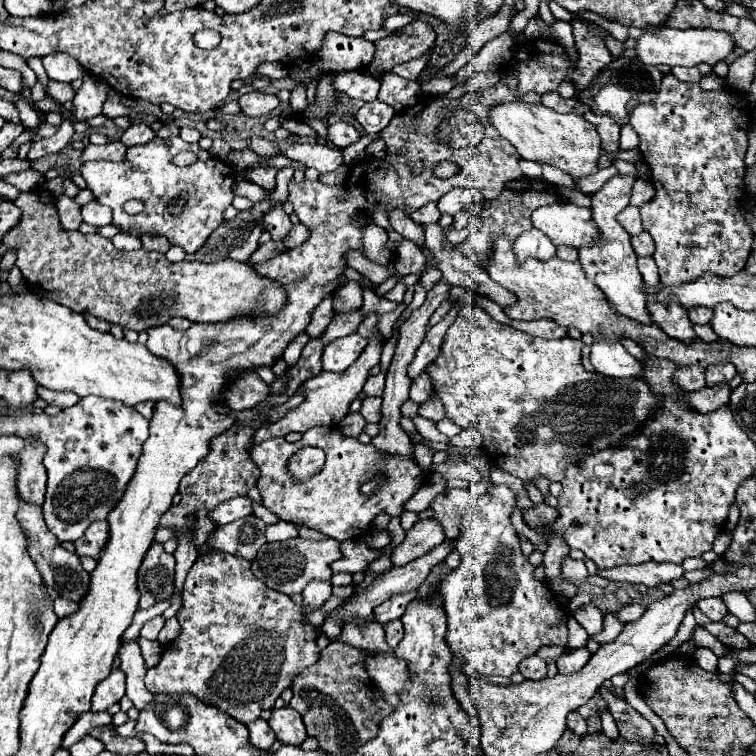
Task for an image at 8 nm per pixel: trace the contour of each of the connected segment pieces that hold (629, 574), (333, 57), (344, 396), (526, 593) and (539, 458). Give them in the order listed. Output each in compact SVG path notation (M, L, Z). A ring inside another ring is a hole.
M645 562L639 566L615 566L609 570L599 570L599 576L613 580L613 582L631 582L631 584L645 584L645 586L657 586L661 582L671 582L683 576L683 568L679 564L657 564L657 562Z
M329 32L313 64L323 72L361 70L369 64L369 60L373 60L373 54L373 42L367 42L365 38L349 38L337 32Z
M373 336L369 338L367 348L363 350L361 358L357 358L357 362L353 362L353 366L349 366L349 370L341 372L341 374L333 374L333 372L321 372L313 378L307 378L301 384L301 394L305 396L305 400L291 408L283 418L275 420L275 422L267 422L261 428L257 428L257 432L253 434L253 444L261 444L263 440L269 438L279 438L279 436L287 436L289 432L305 432L313 426L335 426L339 424L347 414L349 414L349 406L351 402L357 398L357 394L363 390L363 384L369 376L369 370L379 364L381 358L381 348L383 348L383 338Z
M493 484L485 494L479 496L479 500L481 502L477 504L475 516L467 522L461 538L455 544L455 548L461 552L461 564L459 568L451 570L439 590L443 608L447 612L445 640L451 652L461 656L479 674L497 674L509 678L517 672L519 662L533 656L541 646L567 646L567 614L563 614L559 608L557 596L549 590L549 586L533 580L533 566L519 548L519 538L511 524L511 512L517 500L513 488Z
M467 306L459 312L457 320L449 326L447 334L445 334L445 340L443 340L443 346L441 346L441 354L427 366L427 372L431 376L431 382L433 382L433 390L439 394L439 398L443 400L443 406L445 406L445 416L449 420L453 420L457 426L461 428L475 428L483 434L483 450L489 454L491 462L501 468L503 472L509 472L511 476L517 476L523 484L527 482L535 482L539 476L545 476L549 482L561 482L565 478L565 472L567 472L567 466L573 464L573 462L579 462L583 456L587 456L587 452L597 452L597 450L603 450L607 446L617 446L623 438L635 434L639 430L639 426L643 426L651 416L653 412L661 406L663 398L657 396L651 386L643 380L643 378L627 378L627 380L619 380L619 378L605 378L603 374L593 374L593 372L587 372L583 366L581 366L581 348L583 348L583 342L581 340L573 340L573 338L559 338L559 340L545 340L545 338L535 338L535 336L529 336L527 332L521 332L521 330L515 330L513 326L509 324L501 324L497 320L493 320L483 308L479 306Z

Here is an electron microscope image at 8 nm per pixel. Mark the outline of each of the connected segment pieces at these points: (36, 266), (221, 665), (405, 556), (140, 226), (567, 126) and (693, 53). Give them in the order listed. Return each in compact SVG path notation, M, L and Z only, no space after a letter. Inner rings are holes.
M45 186L33 192L21 192L15 200L15 204L23 212L21 222L3 238L5 246L19 248L15 266L21 270L27 290L37 296L49 298L57 304L65 304L79 314L91 314L109 324L119 324L123 330L135 332L145 332L149 328L167 324L175 316L187 318L191 322L227 322L229 318L245 314L277 314L277 310L285 306L285 292L281 290L281 286L257 276L249 264L233 260L221 260L217 264L183 260L171 264L161 252L147 252L145 248L123 252L117 250L111 240L99 234L61 230L57 208L51 202L55 202L55 196Z
M207 552L207 554L201 554L197 558L197 562L191 566L189 574L187 574L187 580L185 580L185 586L183 586L183 608L177 612L177 620L181 624L181 634L177 640L173 640L167 650L163 652L159 664L151 670L147 670L145 674L145 686L151 694L157 694L157 692L189 692L193 696L197 696L201 702L205 704L211 704L211 706L217 706L219 710L225 710L229 716L233 716L237 722L241 724L249 724L253 720L259 718L259 714L263 710L271 710L275 700L279 698L279 694L291 686L293 678L307 666L313 666L317 660L319 660L319 648L317 648L317 628L307 622L305 614L301 612L301 608L285 594L281 592L275 592L275 590L269 590L261 580L257 580L251 572L251 562L245 560L245 558L237 558L237 556L231 556L231 554L221 554L221 552Z
M433 518L417 522L407 532L405 542L393 548L393 552L391 552L393 568L405 566L405 564L425 556L429 550L439 546L443 540L445 540L445 536L441 536L441 526L437 526L437 522Z
M153 138L143 146L127 148L123 162L85 162L81 174L93 192L95 200L113 210L113 224L129 234L151 234L167 236L171 244L181 246L185 252L199 250L209 238L209 234L221 226L223 210L231 206L233 200L233 182L235 170L223 160L211 156L207 150L201 150L199 144L189 144L177 138ZM179 152L195 152L199 162L187 168L179 168L171 158ZM127 200L141 200L145 204L143 212L129 216L123 210Z
M519 100L513 104L495 106L491 110L491 124L517 148L525 160L561 168L573 180L589 176L597 170L601 158L601 140L597 130L583 116L557 114L545 106L533 106Z
M661 26L657 34L643 30L643 36L637 40L637 46L635 46L641 62L649 66L667 64L667 66L687 66L687 68L697 66L701 62L715 66L717 62L725 60L735 48L737 44L733 42L733 38L721 30L695 30L695 28L677 30L677 28L667 28L667 26Z

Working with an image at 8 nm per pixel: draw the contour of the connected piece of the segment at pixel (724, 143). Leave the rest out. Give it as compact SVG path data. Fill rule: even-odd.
M665 74L663 76L663 84L661 84L661 90L655 98L655 102L651 104L639 104L631 110L631 118L629 118L629 124L633 126L633 130L637 132L639 136L639 150L645 158L645 162L649 164L649 176L651 176L651 184L655 186L655 198L647 204L643 204L639 210L641 210L641 218L643 218L643 228L653 236L655 240L655 262L659 266L659 278L661 278L661 284L663 286L679 286L679 284L685 284L685 282L693 282L697 278L701 278L705 272L711 272L715 276L721 276L721 278L729 278L733 274L737 274L739 270L745 268L745 262L749 258L749 250L753 246L753 232L749 230L749 226L745 226L745 220L741 218L741 212L739 212L739 202L741 198L747 196L745 192L745 182L743 182L743 176L745 176L745 152L747 152L747 132L749 132L749 126L753 122L753 114L751 114L751 104L747 102L747 98L743 94L737 94L737 92L725 92L725 90L713 90L713 92L705 92L699 88L699 84L691 84L691 82L681 82L677 80L673 74Z

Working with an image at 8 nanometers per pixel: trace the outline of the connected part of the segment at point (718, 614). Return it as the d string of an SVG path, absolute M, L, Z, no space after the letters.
M705 598L697 606L711 622L721 622L723 616L727 614L727 606L723 604L721 598Z

